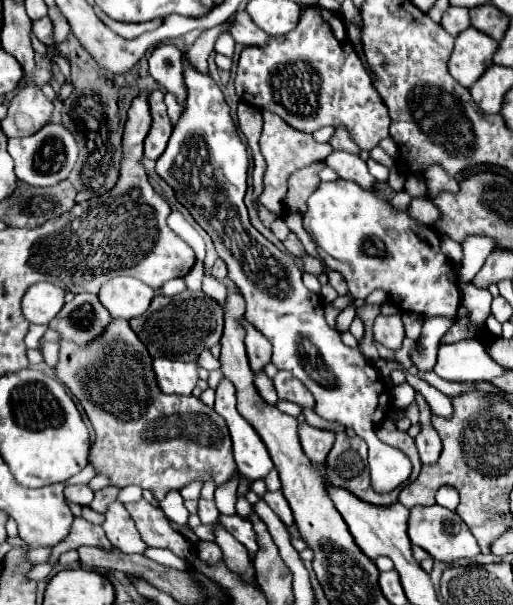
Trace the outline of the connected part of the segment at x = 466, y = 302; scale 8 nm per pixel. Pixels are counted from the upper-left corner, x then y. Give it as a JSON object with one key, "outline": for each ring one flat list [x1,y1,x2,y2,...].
{"outline":[[459,282,459,288,461,288,461,304,471,312,471,320,483,326,491,312,489,306,493,296,489,294,489,290,477,288,473,282]]}

